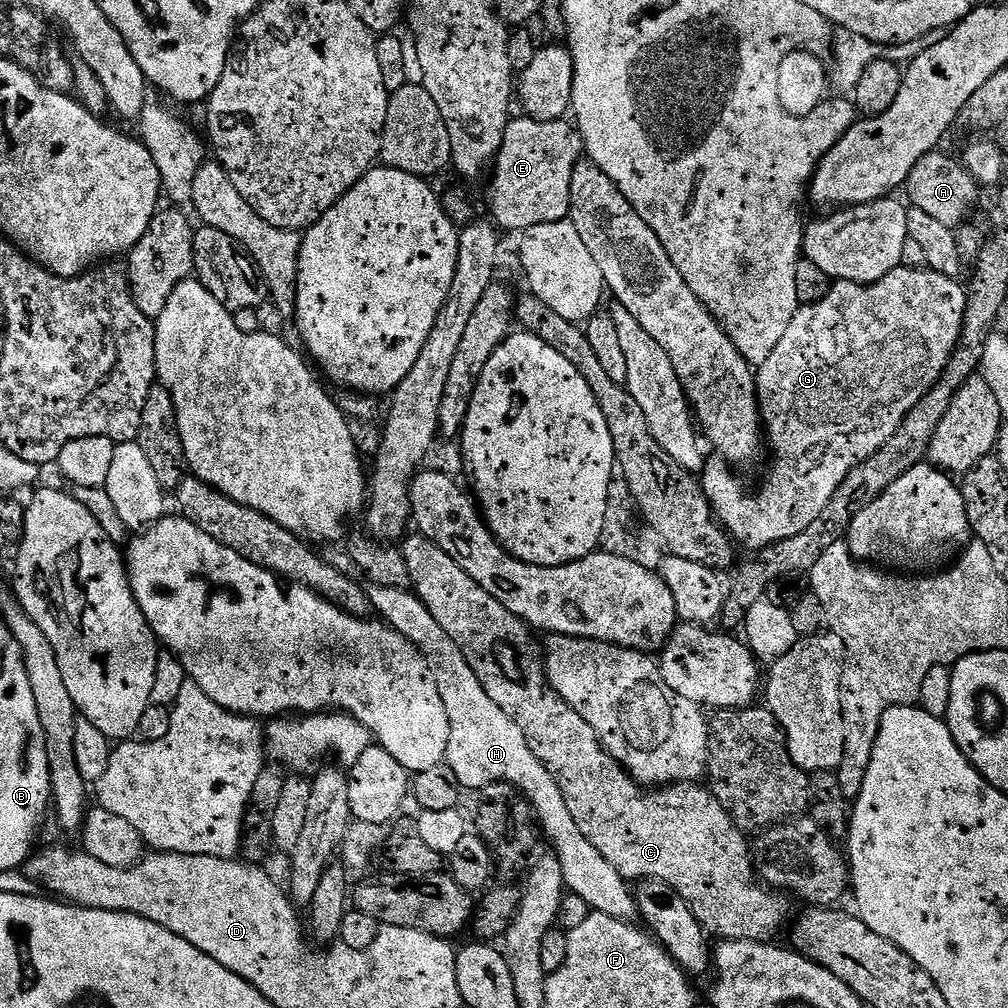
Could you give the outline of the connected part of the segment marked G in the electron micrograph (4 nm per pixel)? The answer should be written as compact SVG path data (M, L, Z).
M901 266L895 268L890 274L886 274L886 278L873 284L855 284L849 280L837 280L833 283L830 294L826 294L826 298L822 298L822 302L800 305L790 322L790 327L786 330L786 335L779 340L778 346L774 346L774 354L770 354L770 358L766 358L766 362L758 365L754 372L756 397L760 399L762 428L766 433L767 447L768 444L772 447L772 465L768 468L764 489L757 496L752 492L747 492L743 482L732 473L733 465L723 458L709 459L702 471L705 496L712 506L714 516L737 545L745 544L746 547L752 548L751 550L759 550L765 548L767 544L782 542L786 538L794 538L798 534L802 534L802 530L806 530L806 526L810 526L810 522L814 522L814 518L818 518L818 514L822 514L826 502L830 502L830 498L834 498L834 490L838 490L838 486L842 486L846 474L850 474L850 470L854 470L854 466L866 462L866 458L870 458L870 454L877 452L886 442L886 438L890 438L894 434L894 430L898 430L898 426L902 426L906 414L910 414L910 410L914 410L914 406L918 406L921 398L936 385L942 371L941 361L936 361L928 353L928 344L944 344L945 353L951 354L956 351L965 335L965 333L963 334L964 315L967 312L969 315L970 312L970 296L966 288L966 293L964 293L960 282L959 279L943 276L928 268Z

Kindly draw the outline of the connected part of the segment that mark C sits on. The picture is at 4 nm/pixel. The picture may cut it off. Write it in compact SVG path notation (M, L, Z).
M409 534L402 541L402 551L406 558L408 580L416 596L426 606L426 610L430 610L430 614L434 614L438 626L442 626L442 630L446 630L446 634L450 634L454 646L458 646L458 650L462 650L466 662L470 662L470 666L478 674L486 694L490 694L490 698L494 698L496 705L512 719L518 726L518 730L522 730L522 734L526 734L526 742L530 746L530 750L534 750L537 758L547 766L553 778L560 783L562 798L566 798L566 806L570 806L570 814L574 814L574 822L578 822L578 830L582 830L582 834L586 834L586 838L598 850L598 854L602 854L602 858L606 858L606 862L610 862L610 866L614 866L614 870L618 870L618 874L622 874L625 880L629 882L661 880L670 886L674 886L674 890L678 890L678 894L682 894L682 898L686 898L690 910L694 910L694 918L698 918L698 922L704 927L704 931L708 933L709 937L719 938L720 940L775 941L777 939L776 935L783 930L784 923L786 923L785 928L789 923L788 915L792 912L791 902L793 903L793 901L787 895L777 894L775 891L769 890L758 879L758 873L754 867L754 852L750 847L749 837L744 829L739 828L733 822L728 811L722 806L722 802L718 802L718 798L712 793L711 787L700 782L685 782L683 784L670 784L661 787L659 790L653 790L651 787L636 783L624 767L604 748L604 744L590 726L590 722L586 722L586 718L582 718L582 714L578 714L578 710L570 707L552 688L552 683L548 680L548 670L544 667L542 648L541 645L540 648L536 645L535 638L537 639L537 637L534 635L533 629L529 628L524 621L514 614L510 614L510 610L506 610L506 606L502 606L502 602L498 602L498 598L490 598L490 594L486 594L486 590L482 590L482 586L478 586L478 582L474 582L474 578L470 578L470 574L466 574L466 570L462 570L462 566L458 566L458 562L454 562L454 558L450 558L450 554L446 554L446 550L442 550L434 541L427 540L425 536L419 534Z

